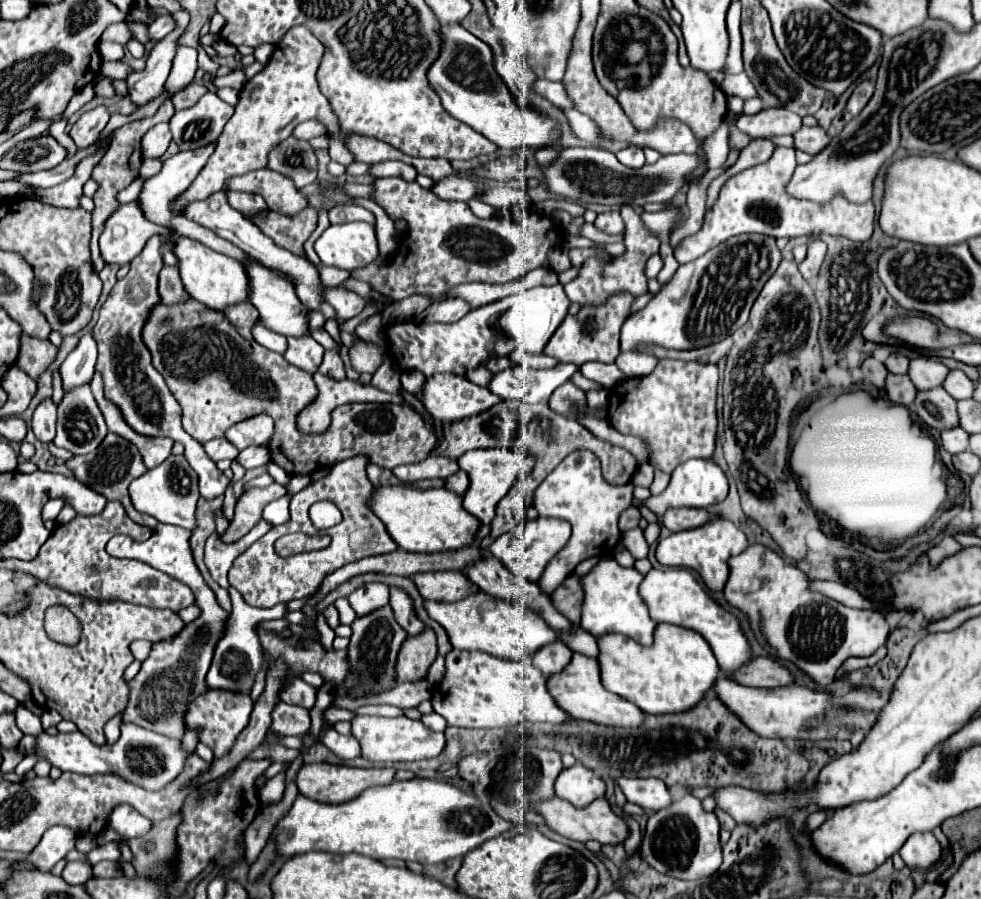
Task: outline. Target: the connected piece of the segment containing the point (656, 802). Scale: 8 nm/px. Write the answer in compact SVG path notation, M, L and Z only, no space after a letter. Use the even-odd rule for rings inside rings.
M618 777L614 781L630 803L636 803L646 811L650 811L650 809L660 811L660 809L666 809L672 805L672 795L668 793L668 787L664 785L664 781L660 781L656 777L650 777L650 779Z

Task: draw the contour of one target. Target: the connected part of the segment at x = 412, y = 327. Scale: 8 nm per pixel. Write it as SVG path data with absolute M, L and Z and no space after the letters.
M560 283L550 287L540 285L470 309L462 319L454 323L392 323L384 329L386 347L402 371L416 369L426 377L434 377L438 373L466 377L468 371L484 367L488 359L506 357L518 347L524 353L542 355L550 337L566 317L568 305L570 299L566 297Z

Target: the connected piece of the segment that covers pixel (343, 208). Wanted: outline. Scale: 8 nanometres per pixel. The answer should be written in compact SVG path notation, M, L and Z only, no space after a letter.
M334 205L330 211L328 211L328 217L330 217L330 223L336 225L336 223L350 223L350 221L366 221L366 223L374 223L374 215L360 207L360 205Z

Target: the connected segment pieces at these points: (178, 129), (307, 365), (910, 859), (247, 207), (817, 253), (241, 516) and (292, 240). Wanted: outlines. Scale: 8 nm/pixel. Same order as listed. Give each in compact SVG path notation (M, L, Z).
M206 93L196 105L176 111L170 119L172 137L182 151L208 145L220 137L232 113L232 105L226 105L216 93Z
M304 337L298 341L288 341L288 351L284 353L284 359L308 373L316 373L322 363L324 347L318 345L312 337Z
M916 831L902 845L900 855L908 867L930 867L940 857L940 843L932 831Z
M224 189L224 191L226 191L226 199L230 207L238 209L244 215L266 209L266 201L256 193L242 193L242 191L232 191L232 189Z
M810 241L808 243L808 255L806 259L798 265L800 267L800 273L802 277L808 281L808 283L814 283L814 279L818 277L818 271L824 263L824 257L826 257L826 243L824 241Z
M272 483L264 489L250 489L246 491L238 503L236 503L236 509L234 509L234 519L230 521L228 529L220 535L220 541L222 543L232 543L232 541L238 541L240 537L244 537L260 519L262 519L262 509L278 499L286 495L286 489L278 483Z
M306 209L306 213L298 213L298 217L286 217L270 211L264 217L254 219L254 223L276 245L306 259L304 241L308 241L308 237L316 229L316 209Z

